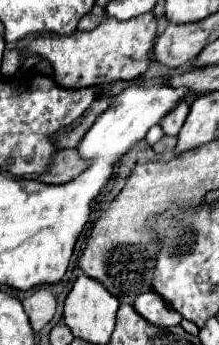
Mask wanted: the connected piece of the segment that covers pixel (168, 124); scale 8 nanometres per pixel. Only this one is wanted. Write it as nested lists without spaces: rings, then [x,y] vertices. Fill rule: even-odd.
[[[180,102],[170,114],[166,114],[166,116],[162,118],[160,126],[162,126],[162,130],[164,130],[168,136],[176,136],[176,134],[180,132],[180,128],[182,128],[186,116],[188,116],[188,104],[186,104],[186,102]]]

